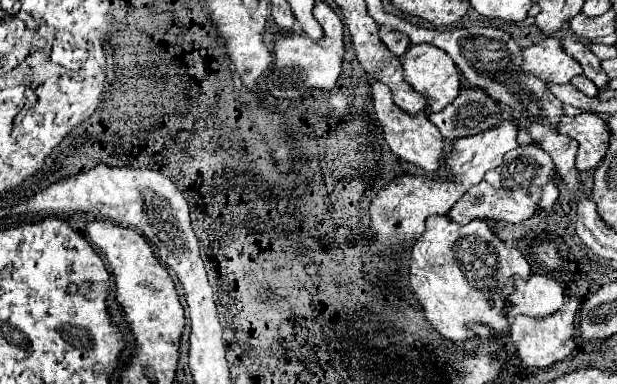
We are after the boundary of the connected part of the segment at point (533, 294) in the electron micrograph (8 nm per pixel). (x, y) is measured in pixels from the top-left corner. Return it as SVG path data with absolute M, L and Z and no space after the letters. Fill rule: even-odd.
M534 273L528 281L524 279L514 279L516 293L510 297L514 303L510 311L510 319L516 315L528 315L528 317L546 317L556 313L564 301L564 289L560 283L550 279L548 275L538 275Z

